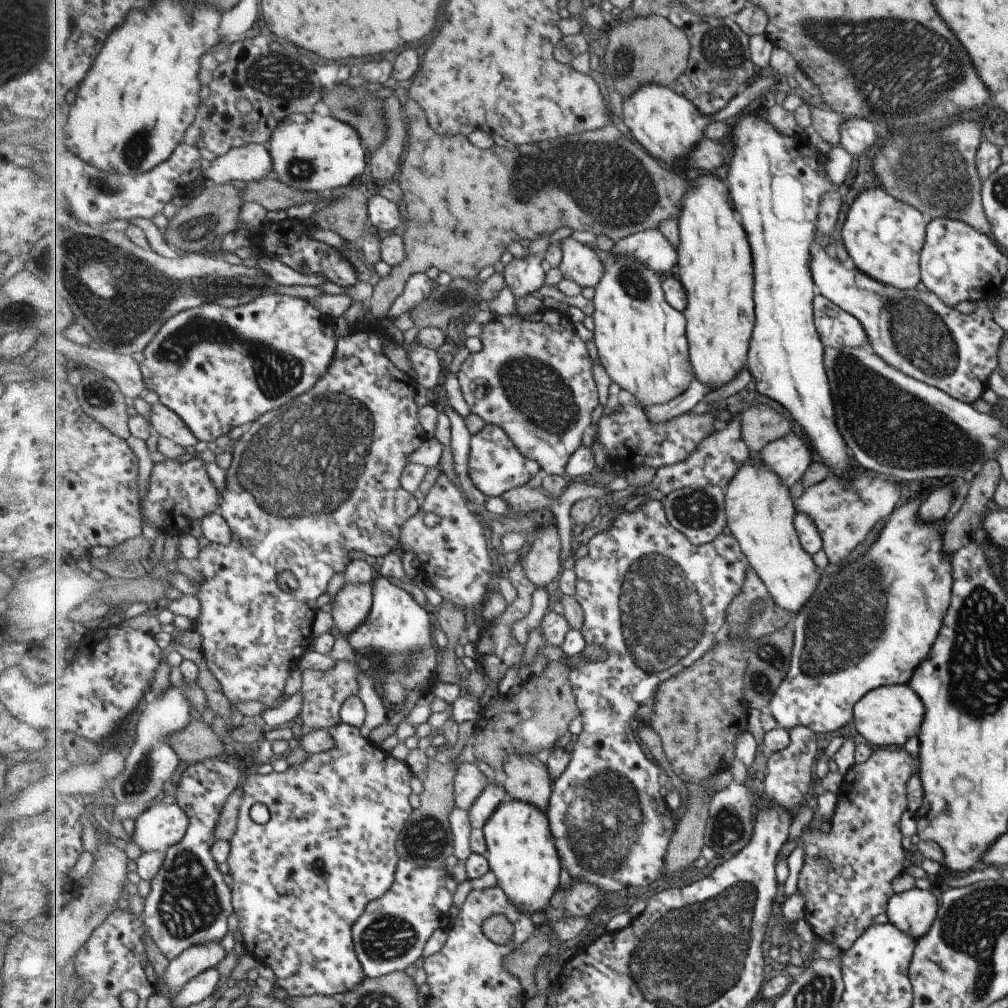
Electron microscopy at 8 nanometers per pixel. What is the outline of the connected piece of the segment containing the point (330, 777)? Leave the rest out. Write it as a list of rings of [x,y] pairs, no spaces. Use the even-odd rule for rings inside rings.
[[[341,722],[340,725],[329,730],[335,738],[336,746],[328,752],[309,756],[302,764],[293,764],[285,772],[253,774],[246,779],[242,788],[242,804],[237,812],[238,822],[235,837],[230,843],[230,852],[227,860],[229,875],[233,879],[231,884],[232,906],[238,918],[238,928],[242,935],[244,951],[262,965],[270,967],[275,976],[276,984],[285,990],[291,997],[309,997],[315,994],[338,997],[339,994],[354,990],[366,975],[356,954],[352,929],[356,925],[365,908],[375,900],[384,896],[395,883],[395,874],[400,865],[400,855],[397,853],[397,842],[400,833],[408,825],[408,819],[414,812],[409,804],[409,796],[413,794],[409,786],[409,778],[413,776],[406,762],[396,760],[391,754],[384,752],[379,746],[373,745],[367,738],[361,736],[359,728]],[[261,803],[267,807],[271,818],[265,825],[257,824],[249,812],[255,804]]]

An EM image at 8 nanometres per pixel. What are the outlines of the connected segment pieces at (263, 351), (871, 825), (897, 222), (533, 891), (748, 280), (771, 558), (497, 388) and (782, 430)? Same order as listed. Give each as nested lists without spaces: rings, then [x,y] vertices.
[[[267,294],[255,298],[254,301],[235,308],[225,308],[219,304],[206,303],[187,311],[182,311],[165,322],[159,333],[153,338],[150,346],[144,351],[145,359],[140,363],[148,390],[154,391],[160,398],[160,403],[174,411],[193,432],[193,435],[205,443],[217,440],[219,436],[226,435],[233,428],[248,427],[255,423],[263,414],[279,410],[292,402],[295,398],[310,392],[315,384],[328,374],[338,350],[338,337],[335,336],[335,321],[327,316],[307,299],[281,294]]]
[[[873,747],[870,758],[863,763],[854,763],[842,776],[833,817],[829,822],[829,832],[823,834],[808,824],[801,836],[787,843],[780,852],[785,858],[795,848],[805,849],[805,866],[798,882],[798,890],[807,900],[805,919],[813,927],[813,934],[835,950],[851,948],[864,929],[871,926],[872,918],[884,914],[887,901],[893,896],[890,882],[902,874],[901,868],[908,862],[908,853],[900,844],[899,820],[906,810],[907,782],[917,770],[917,758],[903,748]]]
[[[880,188],[865,190],[855,196],[847,210],[840,235],[849,256],[848,264],[876,279],[877,283],[904,290],[915,289],[920,282],[918,262],[925,228],[925,220],[918,210],[891,198]]]
[[[512,800],[496,811],[483,830],[488,849],[486,858],[497,886],[505,892],[519,913],[529,916],[536,912],[545,913],[560,888],[563,870],[547,812]]]
[[[698,176],[691,181],[692,187],[685,200],[683,200],[683,214],[679,218],[680,240],[678,250],[678,268],[680,282],[684,285],[688,295],[688,306],[684,311],[687,320],[687,336],[689,340],[690,359],[692,366],[698,376],[698,379],[703,383],[709,383],[714,386],[714,389],[720,387],[735,378],[739,374],[739,370],[747,364],[747,352],[749,352],[749,342],[751,342],[751,332],[755,328],[755,302],[753,302],[753,256],[751,256],[751,246],[749,246],[749,238],[747,232],[743,228],[743,224],[735,218],[735,210],[729,202],[729,188],[727,184],[721,180],[721,176],[715,178],[713,176]]]
[[[751,457],[725,492],[726,526],[731,535],[739,542],[743,554],[763,580],[776,606],[797,616],[812,600],[821,581],[813,556],[804,550],[797,533],[797,513],[789,488],[781,483],[777,474],[764,465],[753,463]]]
[[[544,308],[534,314],[519,316],[495,315],[483,325],[480,341],[482,349],[469,354],[457,373],[464,398],[471,413],[487,423],[503,427],[517,449],[529,459],[540,463],[546,475],[566,474],[573,454],[588,438],[593,412],[599,404],[599,392],[593,378],[593,360],[586,342],[581,340],[571,318],[565,313]]]
[[[759,404],[742,412],[742,438],[751,456],[760,453],[765,446],[791,434],[793,426],[789,418],[781,416],[775,408]]]

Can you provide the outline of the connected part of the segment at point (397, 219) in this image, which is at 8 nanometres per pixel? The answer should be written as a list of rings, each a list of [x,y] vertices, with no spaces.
[[[381,193],[372,196],[368,202],[369,225],[373,229],[393,232],[402,223],[402,213],[396,202]]]

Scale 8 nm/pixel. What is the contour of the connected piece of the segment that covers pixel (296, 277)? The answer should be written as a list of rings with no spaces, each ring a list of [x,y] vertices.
[[[267,256],[257,258],[255,265],[263,268],[275,283],[282,286],[302,285],[318,287],[328,281],[321,274],[304,275]]]

